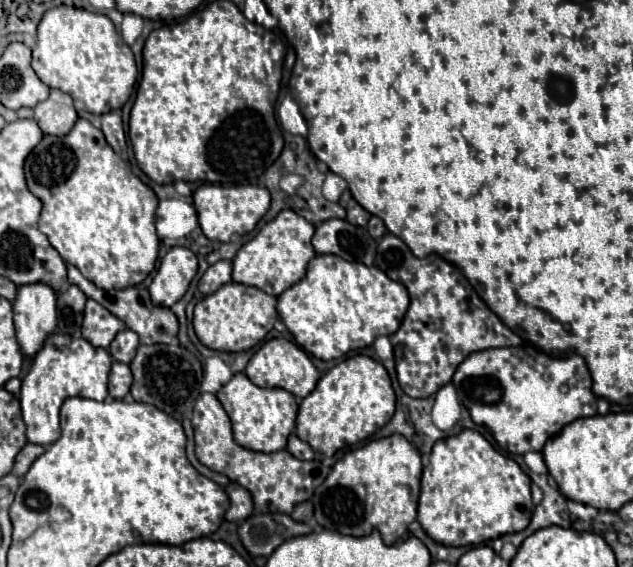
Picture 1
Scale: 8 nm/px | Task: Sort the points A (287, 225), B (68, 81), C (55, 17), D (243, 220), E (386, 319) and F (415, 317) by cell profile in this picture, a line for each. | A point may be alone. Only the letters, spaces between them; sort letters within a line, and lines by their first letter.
A
B C
D
E
F

